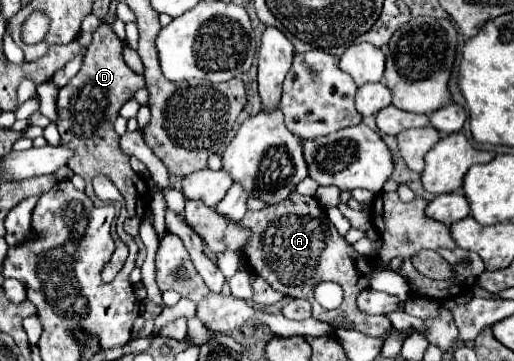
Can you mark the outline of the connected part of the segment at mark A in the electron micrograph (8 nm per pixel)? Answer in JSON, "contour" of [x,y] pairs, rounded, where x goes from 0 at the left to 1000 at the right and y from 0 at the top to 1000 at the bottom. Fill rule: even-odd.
{"contour":[[[564,543],[549,554],[549,565],[518,571],[510,582],[482,582],[479,598],[467,609],[471,626],[490,637],[490,665],[486,665],[486,742],[510,765],[514,776],[525,781],[525,792],[541,809],[553,809],[564,825],[595,825],[607,842],[607,875],[623,892],[646,898],[654,875],[669,875],[681,886],[696,920],[708,920],[716,931],[747,931],[759,909],[763,892],[755,875],[716,875],[696,859],[693,825],[704,803],[720,798],[724,759],[743,753],[743,748],[763,748],[774,753],[782,737],[782,720],[763,715],[751,737],[743,726],[708,704],[696,704],[685,693],[685,681],[658,648],[654,632],[646,632],[634,582],[619,565],[615,548],[607,543],[584,543],[580,560],[572,560]],[[626,776],[650,776],[669,798],[669,837],[654,859],[634,859],[611,831],[611,792]]]}

